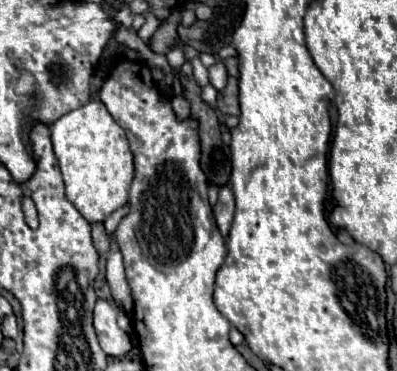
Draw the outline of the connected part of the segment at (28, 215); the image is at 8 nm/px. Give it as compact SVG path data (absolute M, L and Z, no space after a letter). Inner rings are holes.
M23 196L23 212L25 212L25 220L27 220L29 226L39 226L37 208L35 208L35 202L29 196Z

